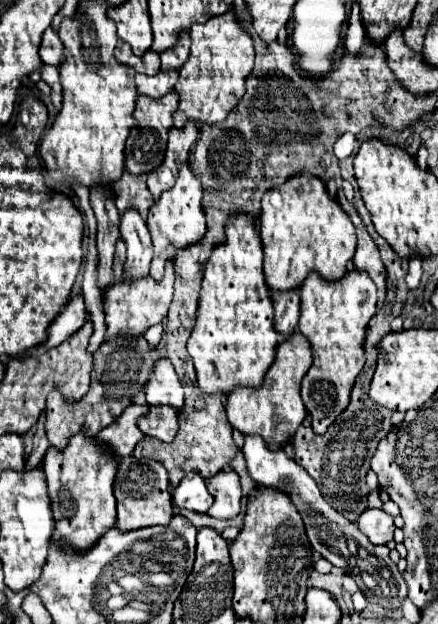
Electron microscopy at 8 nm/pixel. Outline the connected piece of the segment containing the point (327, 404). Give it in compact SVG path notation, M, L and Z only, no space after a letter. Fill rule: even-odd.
M351 270L337 282L325 282L311 274L301 286L301 318L299 332L307 338L313 352L313 366L303 378L301 398L311 418L315 434L325 434L327 428L349 406L349 394L357 374L365 364L365 330L375 314L377 288L373 280L359 270Z

